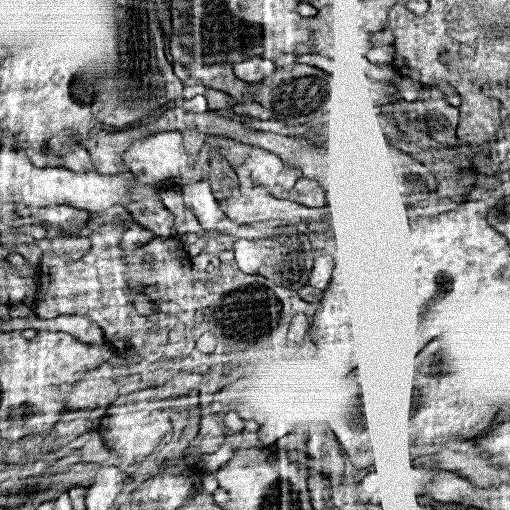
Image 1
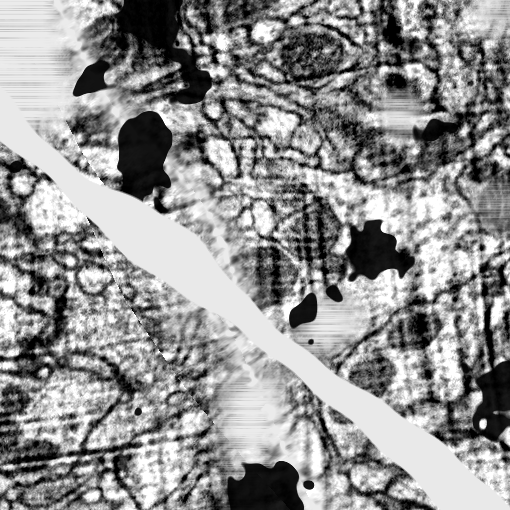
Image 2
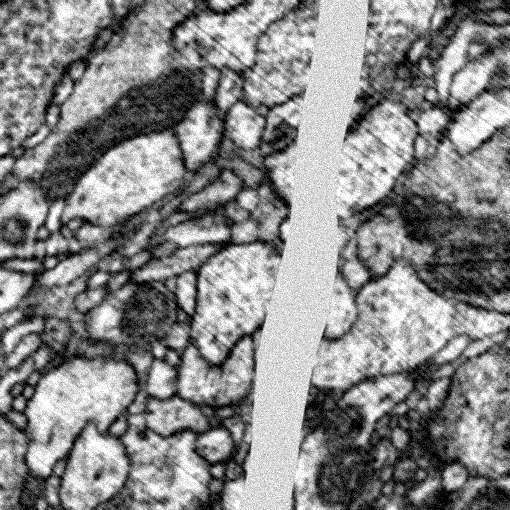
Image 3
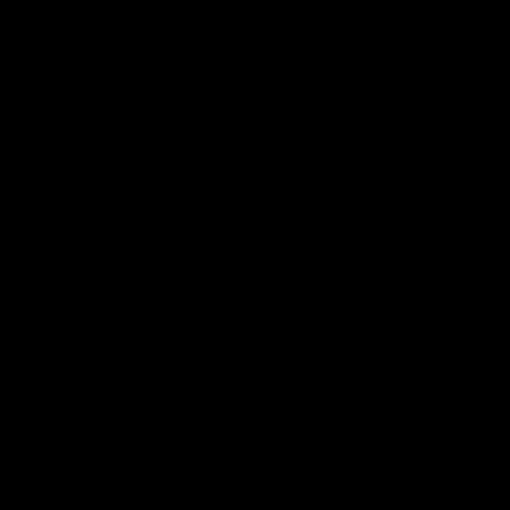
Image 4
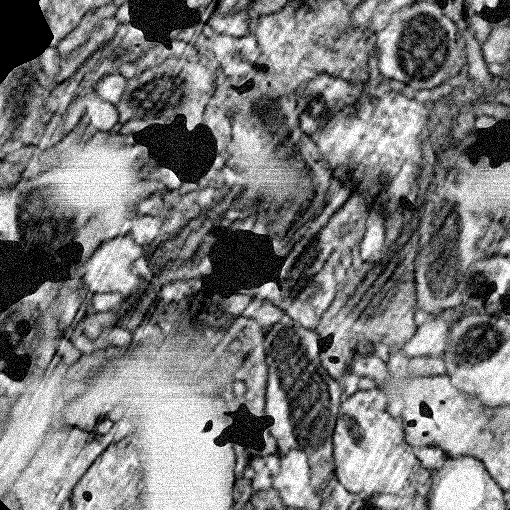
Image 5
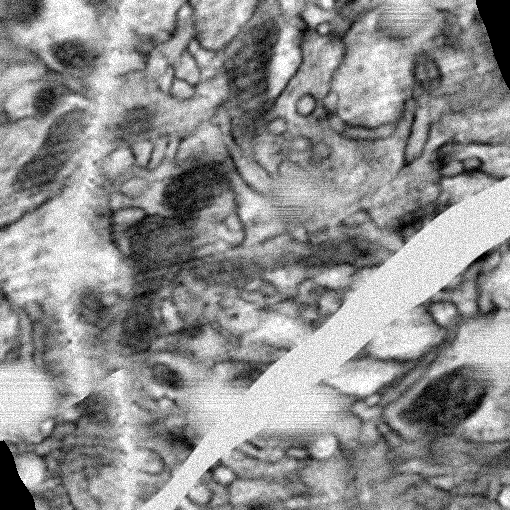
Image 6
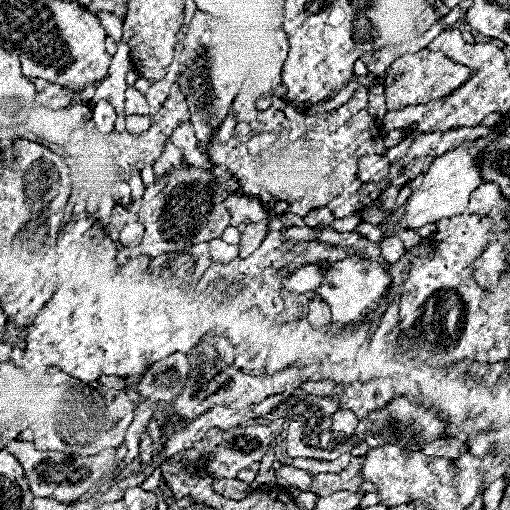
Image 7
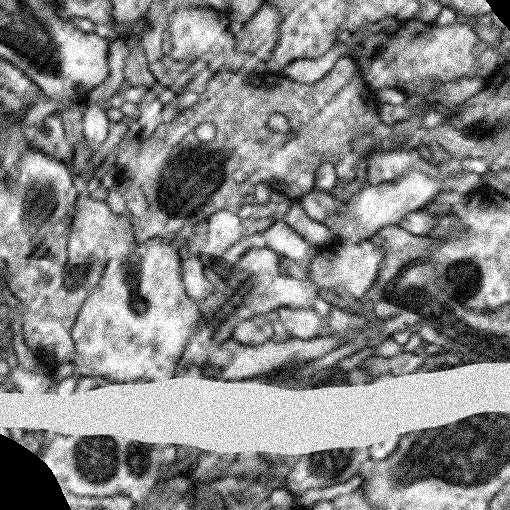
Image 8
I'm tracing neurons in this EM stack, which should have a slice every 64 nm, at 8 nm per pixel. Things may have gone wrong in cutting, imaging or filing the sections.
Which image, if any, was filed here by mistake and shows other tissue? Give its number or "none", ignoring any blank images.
3

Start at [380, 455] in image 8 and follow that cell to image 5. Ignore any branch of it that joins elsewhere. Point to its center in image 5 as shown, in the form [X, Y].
[109, 89]

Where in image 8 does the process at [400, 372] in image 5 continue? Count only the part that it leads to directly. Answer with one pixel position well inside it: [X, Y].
[94, 126]

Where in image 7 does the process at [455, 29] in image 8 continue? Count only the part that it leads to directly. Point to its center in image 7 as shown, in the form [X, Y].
[419, 77]

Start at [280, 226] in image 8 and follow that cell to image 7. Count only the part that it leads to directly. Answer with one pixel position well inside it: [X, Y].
[309, 276]

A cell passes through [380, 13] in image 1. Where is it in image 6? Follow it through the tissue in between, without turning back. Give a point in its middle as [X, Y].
[245, 492]

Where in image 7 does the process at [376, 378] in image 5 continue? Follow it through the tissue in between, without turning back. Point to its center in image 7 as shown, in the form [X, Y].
[134, 102]

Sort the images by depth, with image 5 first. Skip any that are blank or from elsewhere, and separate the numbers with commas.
5, 6, 7, 2, 1, 8

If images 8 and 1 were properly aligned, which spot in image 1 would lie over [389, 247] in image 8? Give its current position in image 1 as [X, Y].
[118, 154]

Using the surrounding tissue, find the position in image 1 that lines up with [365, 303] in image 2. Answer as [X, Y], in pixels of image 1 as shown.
[345, 336]

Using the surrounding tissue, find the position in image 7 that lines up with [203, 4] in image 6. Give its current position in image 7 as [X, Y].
[128, 36]

